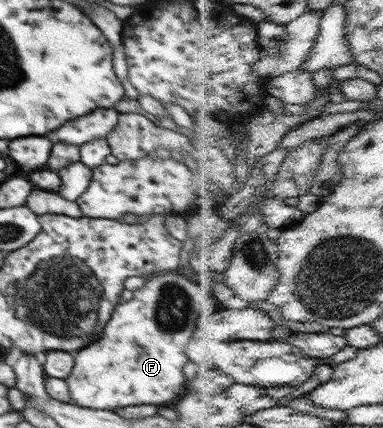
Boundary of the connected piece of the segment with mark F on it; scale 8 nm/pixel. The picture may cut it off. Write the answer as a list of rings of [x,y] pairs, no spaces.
[[[186,268],[153,274],[146,278],[144,286],[132,292],[131,300],[115,306],[99,338],[73,354],[74,366],[65,379],[71,392],[69,403],[98,410],[132,405],[168,405],[186,391],[192,369],[186,347],[193,339],[196,321],[199,316],[217,315],[217,311],[221,311],[213,282],[204,274]]]

